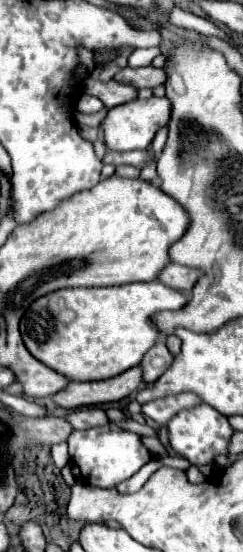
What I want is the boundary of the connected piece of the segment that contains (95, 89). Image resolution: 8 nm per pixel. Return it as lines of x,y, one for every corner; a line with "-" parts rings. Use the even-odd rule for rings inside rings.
88,77
84,81
84,91
98,97
108,109
110,107
116,107
120,103
128,103
128,101
134,101
138,97
138,91
136,87
132,85
124,85
124,83
118,83
118,81
108,81
108,83
102,83
94,77

